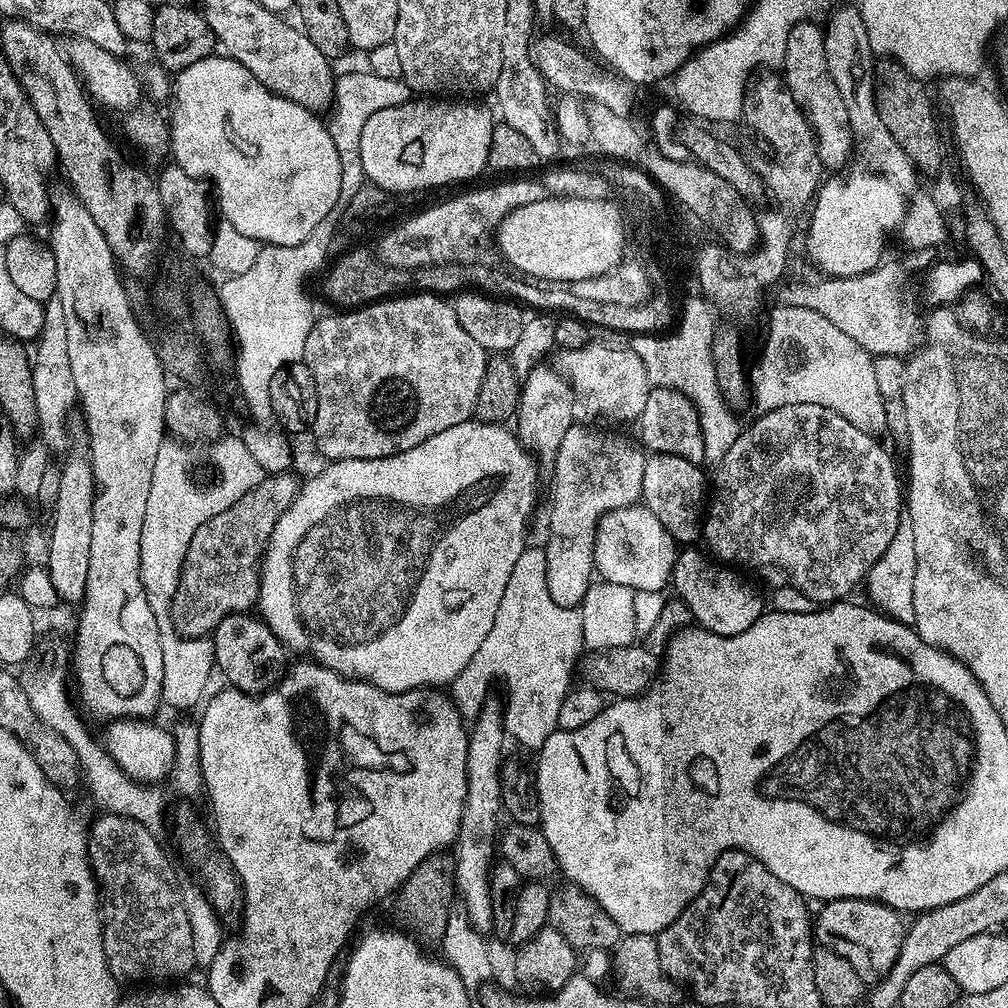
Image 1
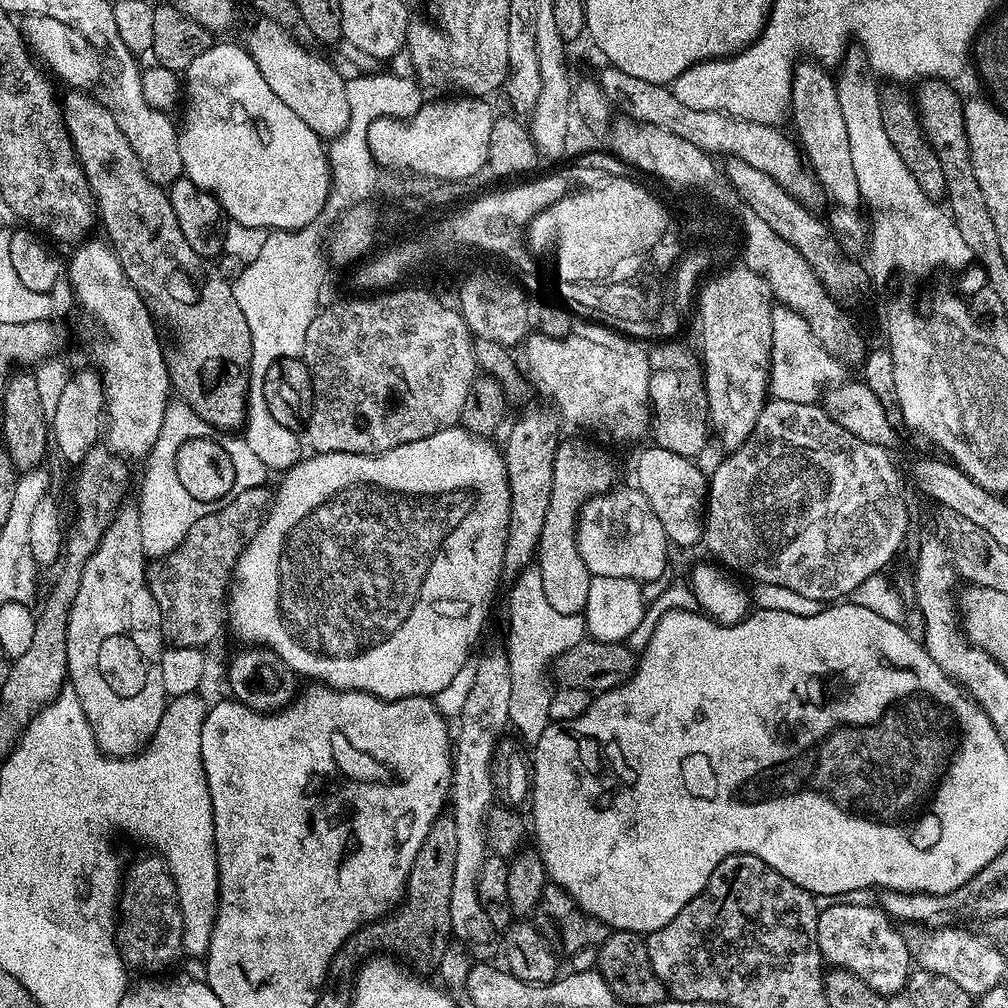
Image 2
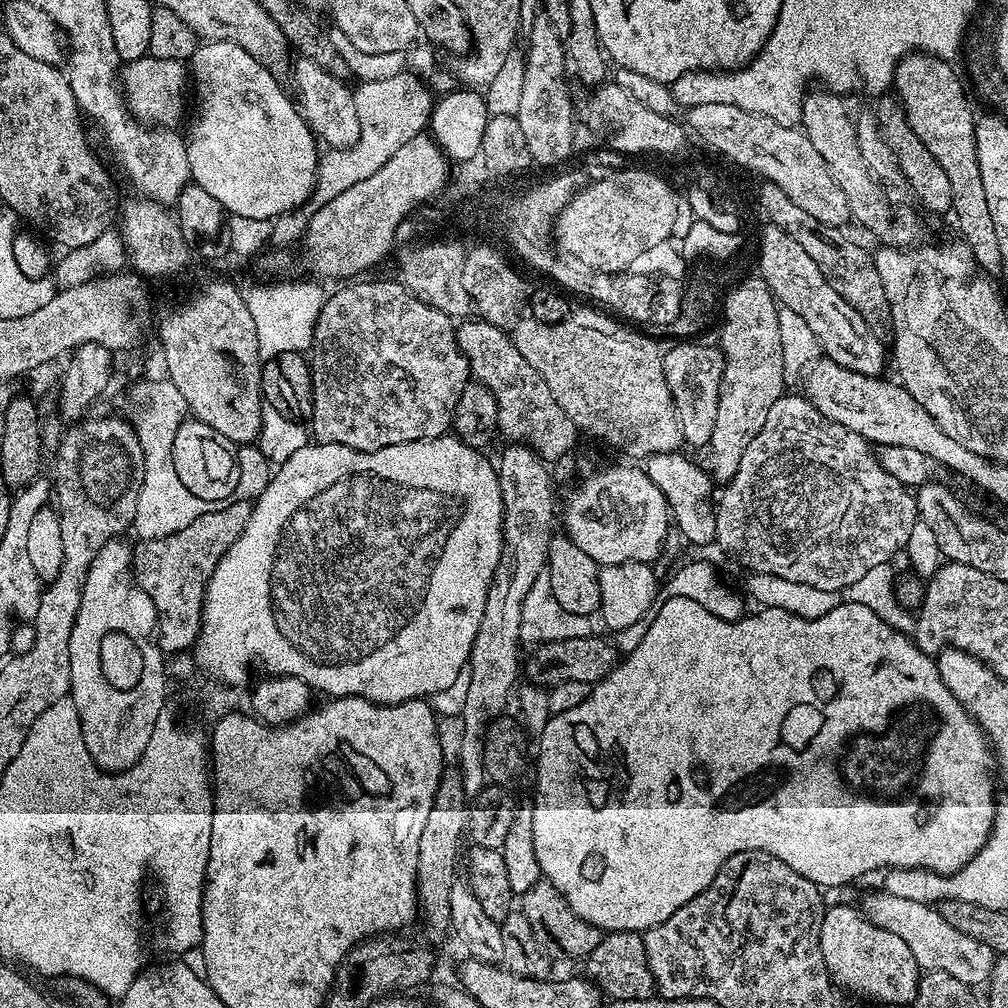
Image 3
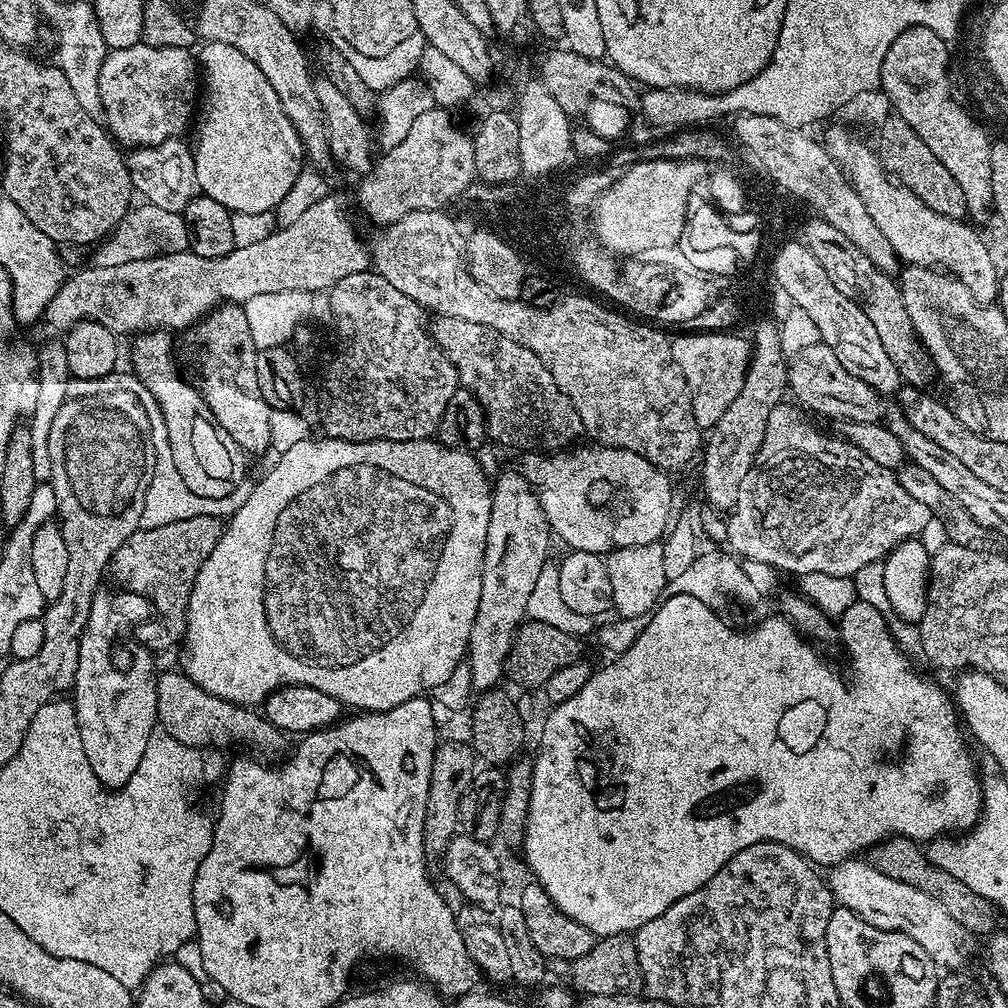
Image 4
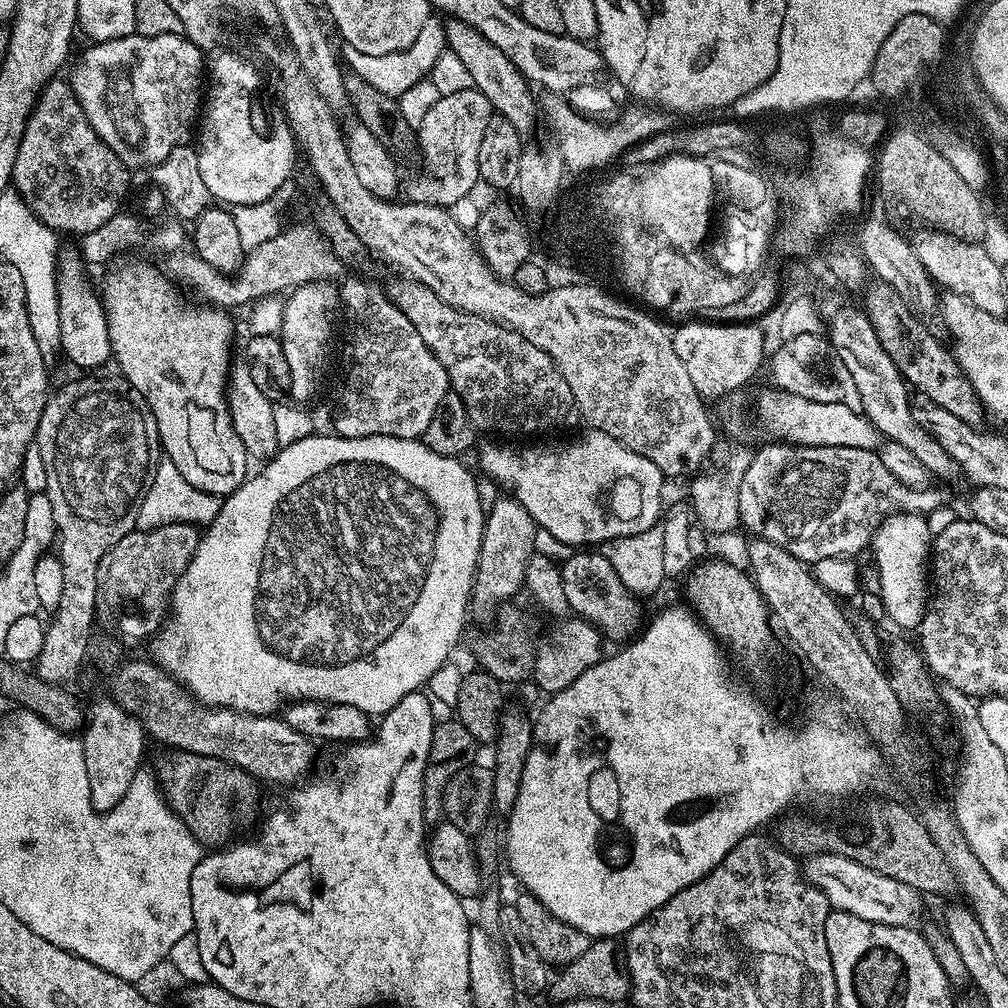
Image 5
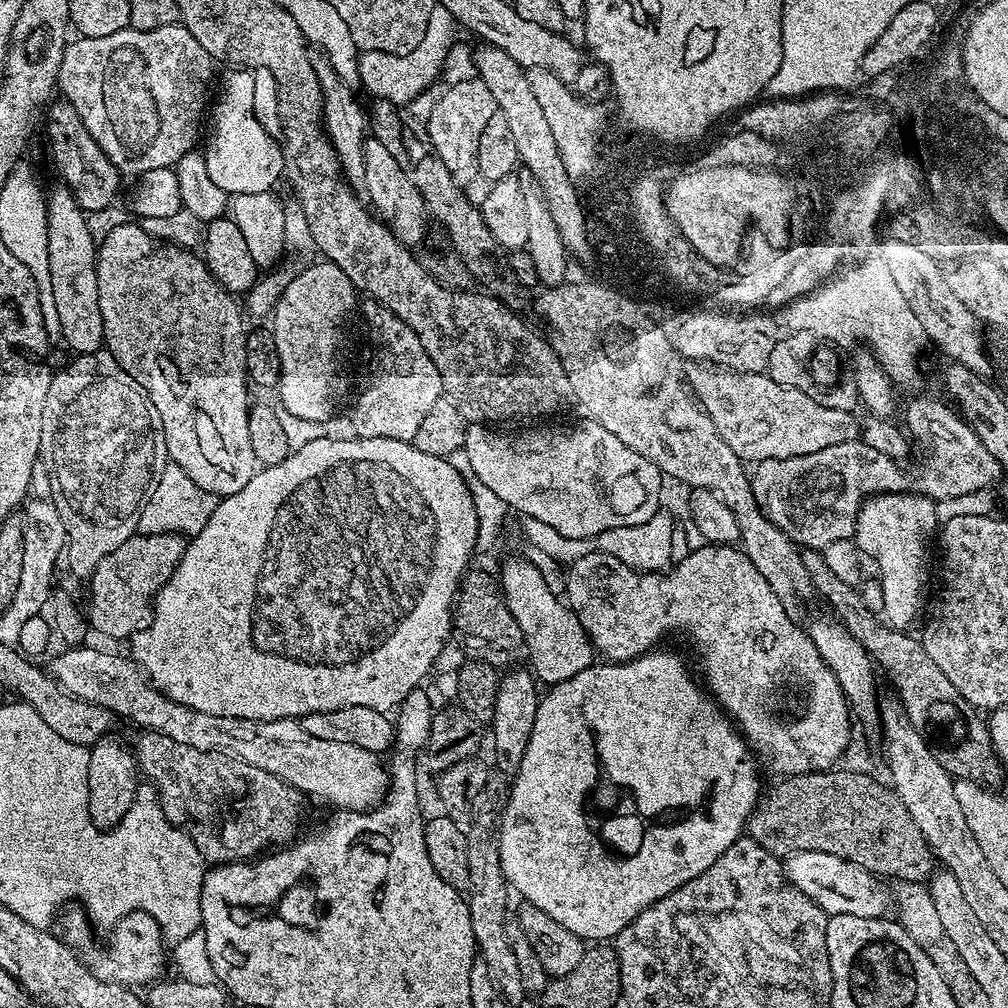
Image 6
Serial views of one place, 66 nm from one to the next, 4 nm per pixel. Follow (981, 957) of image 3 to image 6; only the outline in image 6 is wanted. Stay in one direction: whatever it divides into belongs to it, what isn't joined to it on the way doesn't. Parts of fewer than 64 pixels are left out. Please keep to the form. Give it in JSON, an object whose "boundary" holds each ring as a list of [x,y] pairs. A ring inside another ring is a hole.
{"boundary":[[[814,850],[795,852],[783,861],[784,872],[788,880],[806,898],[818,902],[818,906],[829,916],[838,914],[854,914],[858,918],[883,917],[888,908],[888,892],[881,881],[854,862],[846,862],[846,858],[834,858],[834,854],[822,854]]]}

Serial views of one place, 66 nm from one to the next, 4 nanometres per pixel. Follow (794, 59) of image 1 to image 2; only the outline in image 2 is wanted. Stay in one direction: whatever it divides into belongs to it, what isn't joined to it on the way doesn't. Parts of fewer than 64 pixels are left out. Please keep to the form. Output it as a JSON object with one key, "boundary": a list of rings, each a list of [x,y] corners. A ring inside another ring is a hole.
{"boundary":[[[815,58],[797,59],[792,69],[790,120],[791,116],[796,123],[795,135],[799,147],[806,153],[807,163],[819,187],[823,191],[825,188],[837,200],[837,205],[849,210],[855,209],[862,197],[858,178],[854,174],[854,161],[850,158],[850,138],[846,134],[846,121],[838,102],[836,82],[833,73]]]}

